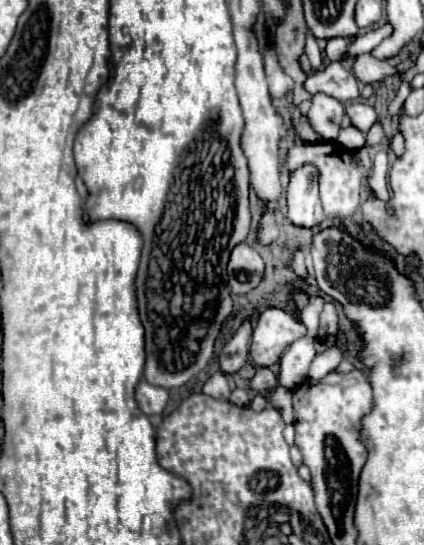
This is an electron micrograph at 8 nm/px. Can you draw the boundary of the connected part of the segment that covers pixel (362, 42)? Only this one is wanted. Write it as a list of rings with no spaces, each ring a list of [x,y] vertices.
[[[385,24],[383,28],[377,30],[369,30],[369,34],[359,36],[351,46],[349,46],[349,58],[355,58],[357,54],[365,54],[371,52],[383,38],[387,38],[391,34],[391,26]]]

